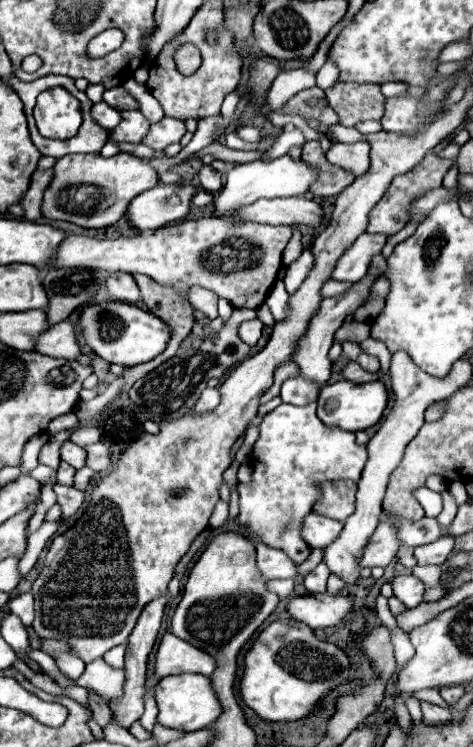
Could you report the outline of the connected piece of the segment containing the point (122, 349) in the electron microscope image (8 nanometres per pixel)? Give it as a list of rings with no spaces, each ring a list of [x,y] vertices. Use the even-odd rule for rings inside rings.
[[[120,300],[88,304],[86,308],[80,310],[78,328],[84,336],[86,346],[96,356],[100,356],[102,360],[106,360],[110,364],[120,364],[124,368],[148,362],[154,356],[158,356],[166,348],[166,342],[170,336],[168,326],[164,322],[160,322],[156,316],[152,316],[150,312],[146,312],[134,304],[120,302]]]

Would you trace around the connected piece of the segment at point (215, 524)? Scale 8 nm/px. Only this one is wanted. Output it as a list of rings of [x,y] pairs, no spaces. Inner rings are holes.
[[[220,500],[220,502],[216,504],[216,510],[214,510],[212,518],[210,518],[210,526],[212,526],[212,528],[220,528],[220,526],[226,524],[226,520],[228,520],[228,504]]]

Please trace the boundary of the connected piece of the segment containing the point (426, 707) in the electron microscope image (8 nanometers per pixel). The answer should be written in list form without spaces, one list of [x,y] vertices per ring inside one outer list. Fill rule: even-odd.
[[[422,702],[422,714],[424,714],[424,724],[428,726],[448,726],[450,724],[450,712],[446,708]]]

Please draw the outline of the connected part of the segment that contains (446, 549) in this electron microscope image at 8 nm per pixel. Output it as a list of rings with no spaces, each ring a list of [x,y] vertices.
[[[444,536],[432,544],[414,548],[414,556],[416,556],[418,564],[444,564],[444,560],[452,552],[452,548],[454,548],[454,538]]]

